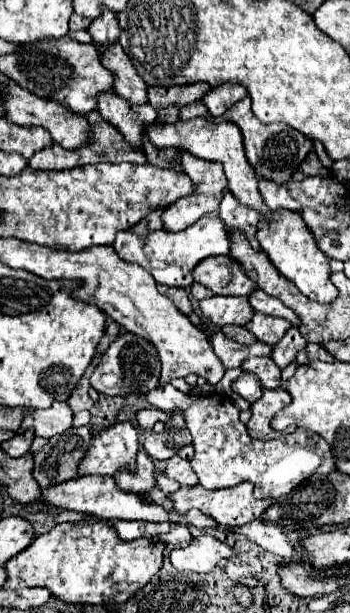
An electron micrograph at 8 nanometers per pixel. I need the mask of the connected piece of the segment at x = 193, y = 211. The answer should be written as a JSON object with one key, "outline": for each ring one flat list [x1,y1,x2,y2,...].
{"outline":[[180,150,180,158,182,158,184,172,194,182,194,192,190,196,184,196,182,200,178,200,178,204,170,204,170,208,166,208,166,212,164,212,162,218,164,218,164,228,168,232,178,232,182,228,188,228,200,216,210,214,210,212,216,212,218,210,218,204,222,200,222,192,228,188,226,176,224,176,224,170,222,170,222,164,218,164,218,162,206,162,202,158,192,156,190,152,184,152,184,150]]}

